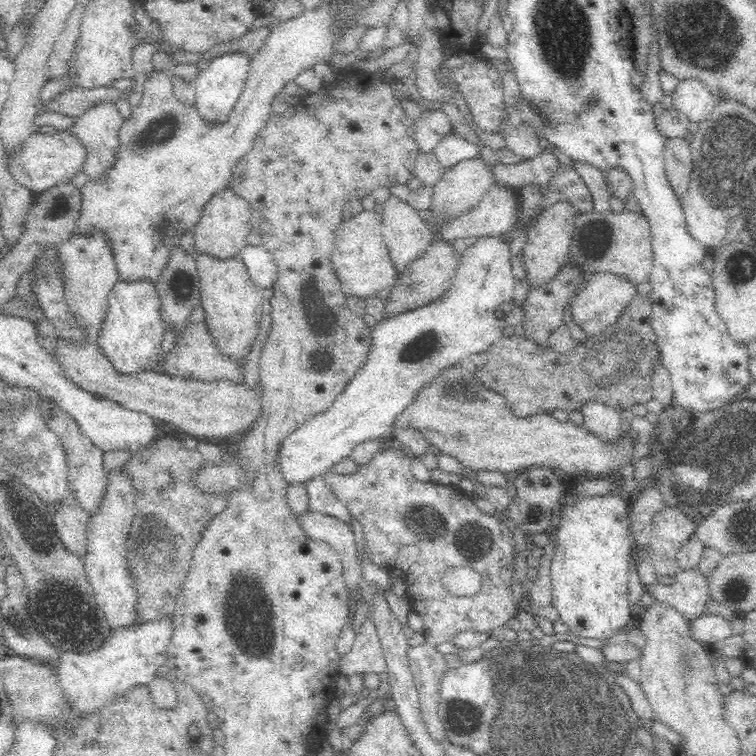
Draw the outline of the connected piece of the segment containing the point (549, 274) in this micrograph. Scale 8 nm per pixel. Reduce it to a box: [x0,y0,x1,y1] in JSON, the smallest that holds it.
[523,200,582,283]

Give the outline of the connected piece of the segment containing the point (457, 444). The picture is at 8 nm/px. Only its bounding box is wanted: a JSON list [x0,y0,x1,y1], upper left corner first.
[388,360,635,478]

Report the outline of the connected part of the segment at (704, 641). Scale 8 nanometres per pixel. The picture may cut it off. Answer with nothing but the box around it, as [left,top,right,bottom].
[689,612,733,648]

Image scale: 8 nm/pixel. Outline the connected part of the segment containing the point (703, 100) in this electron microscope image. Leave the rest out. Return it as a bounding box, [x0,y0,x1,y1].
[671,79,718,123]

